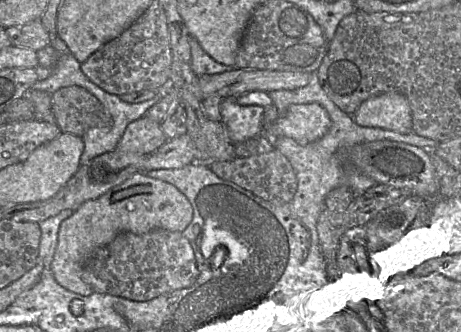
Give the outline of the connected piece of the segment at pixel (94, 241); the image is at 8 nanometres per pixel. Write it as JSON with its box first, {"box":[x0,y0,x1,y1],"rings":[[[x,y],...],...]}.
{"box":[50,172,192,295],"rings":[[[137,172],[100,197],[84,202],[61,222],[50,265],[51,273],[56,283],[68,292],[91,295],[91,288],[81,278],[82,268],[92,254],[117,234],[142,234],[155,229],[181,233],[192,218],[190,202],[175,186]]]}

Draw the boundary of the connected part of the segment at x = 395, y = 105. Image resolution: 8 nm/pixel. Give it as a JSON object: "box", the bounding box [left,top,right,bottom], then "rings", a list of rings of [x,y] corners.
{"box":[353,92,412,134],"rings":[[[390,92],[365,101],[353,115],[357,125],[402,134],[412,132],[412,116],[405,96]]]}

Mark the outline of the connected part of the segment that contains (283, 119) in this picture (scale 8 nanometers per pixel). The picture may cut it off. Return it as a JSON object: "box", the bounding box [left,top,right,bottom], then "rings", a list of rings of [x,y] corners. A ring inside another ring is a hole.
{"box":[262,104,330,145],"rings":[[[295,104],[272,125],[264,126],[262,134],[271,140],[288,137],[306,145],[321,139],[330,127],[330,117],[320,104]]]}

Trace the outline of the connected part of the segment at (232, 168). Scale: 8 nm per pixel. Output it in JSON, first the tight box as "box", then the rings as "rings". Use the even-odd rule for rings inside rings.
{"box":[207,148,297,204],"rings":[[[275,148],[264,154],[248,158],[236,157],[229,161],[215,161],[207,165],[219,178],[232,182],[271,204],[288,203],[297,191],[297,179],[290,162]]]}

